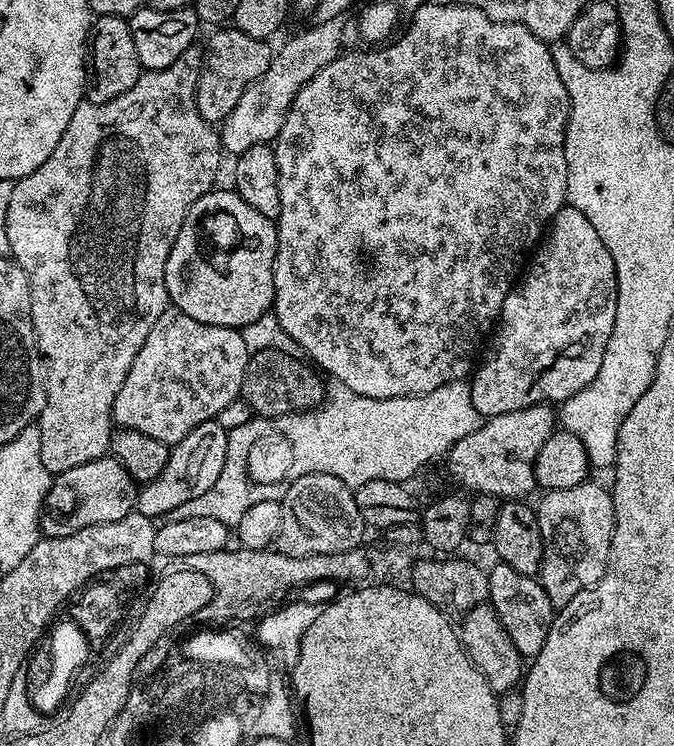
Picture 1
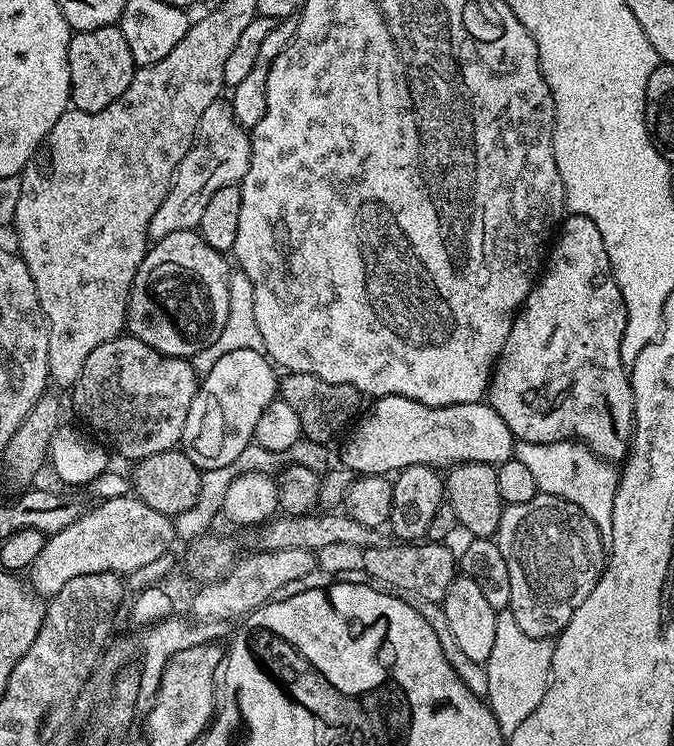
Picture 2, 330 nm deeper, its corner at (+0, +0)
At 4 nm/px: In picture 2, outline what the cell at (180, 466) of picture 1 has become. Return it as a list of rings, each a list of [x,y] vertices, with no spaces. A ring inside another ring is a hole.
[[[230,350],[230,354],[222,354],[199,381],[190,414],[186,414],[186,426],[182,426],[179,447],[201,472],[232,468],[253,443],[254,426],[258,426],[262,410],[277,396],[278,372],[264,352]]]

